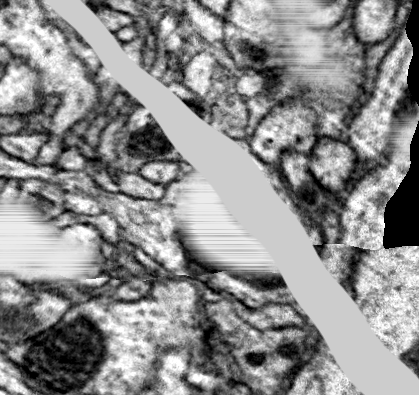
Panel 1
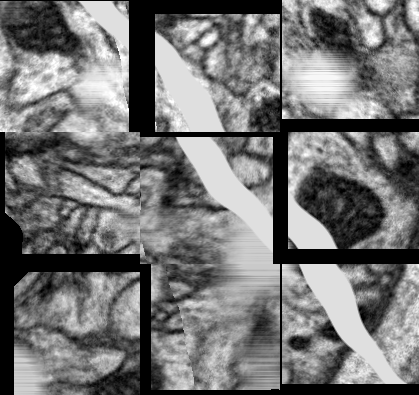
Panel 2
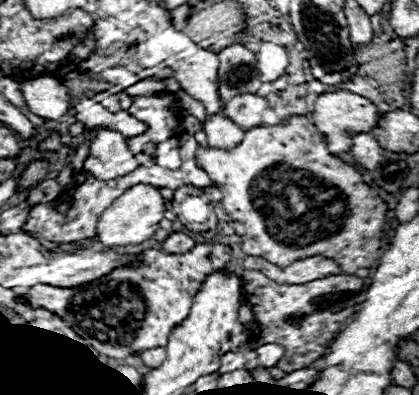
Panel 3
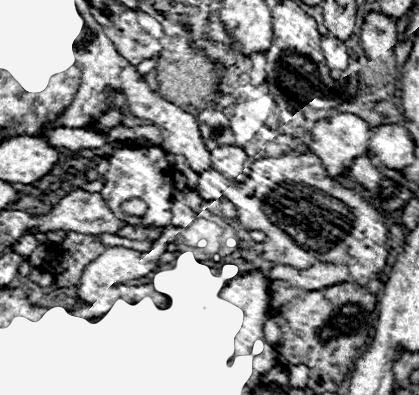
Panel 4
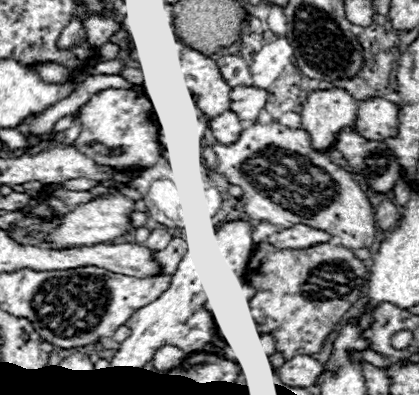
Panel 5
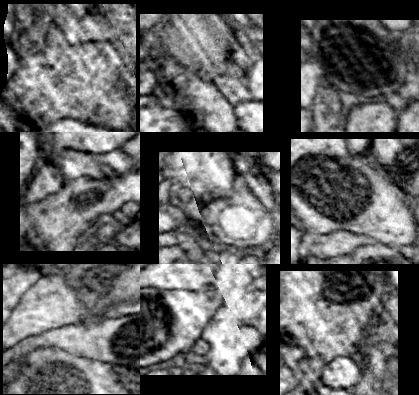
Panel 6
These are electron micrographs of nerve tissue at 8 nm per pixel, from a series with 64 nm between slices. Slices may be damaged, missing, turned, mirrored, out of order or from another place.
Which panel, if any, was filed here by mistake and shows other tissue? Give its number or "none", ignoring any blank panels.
none

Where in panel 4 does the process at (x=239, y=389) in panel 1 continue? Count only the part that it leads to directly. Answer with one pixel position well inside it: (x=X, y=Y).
(x=298, y=376)

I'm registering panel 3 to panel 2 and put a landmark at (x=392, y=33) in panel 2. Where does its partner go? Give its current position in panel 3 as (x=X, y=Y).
(x=378, y=32)

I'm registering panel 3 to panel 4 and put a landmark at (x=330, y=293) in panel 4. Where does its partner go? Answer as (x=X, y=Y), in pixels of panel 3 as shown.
(x=309, y=283)

